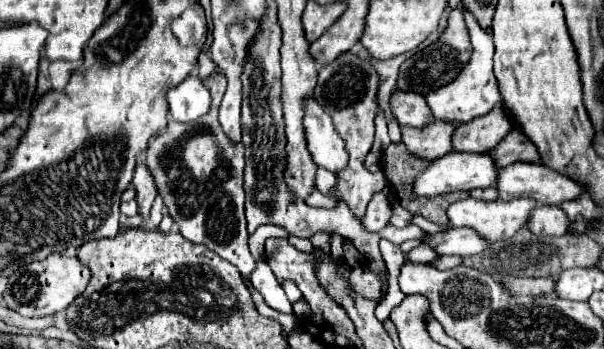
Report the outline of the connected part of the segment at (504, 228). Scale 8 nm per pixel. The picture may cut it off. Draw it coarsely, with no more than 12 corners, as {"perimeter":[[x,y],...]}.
{"perimeter":[[478,201],[448,207],[452,227],[472,227],[490,241],[522,229],[536,201]]}

